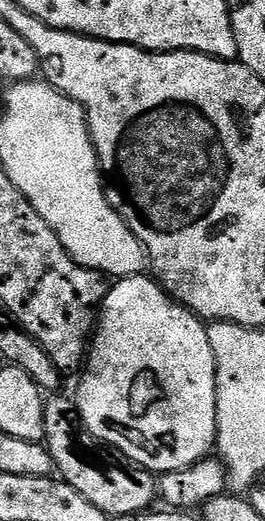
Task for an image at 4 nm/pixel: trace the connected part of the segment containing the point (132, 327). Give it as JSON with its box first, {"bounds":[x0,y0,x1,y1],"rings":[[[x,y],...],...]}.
{"bounds":[74,276,216,475],"rings":[[[133,276],[111,283],[94,327],[94,337],[91,339],[90,349],[86,354],[87,362],[88,367],[85,368],[84,375],[80,378],[80,387],[77,388],[76,394],[74,393],[74,401],[76,411],[80,413],[84,426],[97,440],[106,446],[118,448],[126,456],[130,456],[132,462],[145,466],[147,470],[157,475],[185,470],[196,462],[204,461],[213,453],[216,446],[216,357],[214,348],[210,344],[208,326],[185,306],[181,306],[179,302],[173,302],[168,293],[160,287],[159,282],[148,276]]]}

